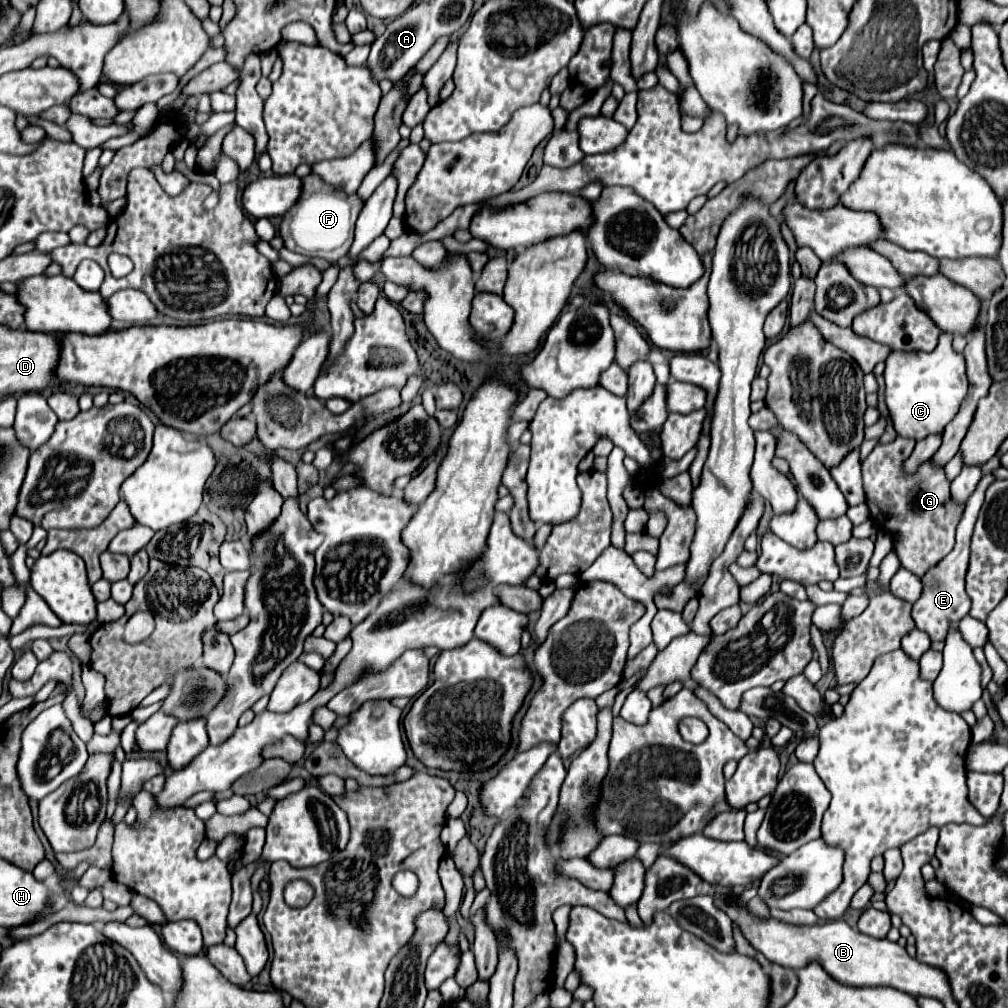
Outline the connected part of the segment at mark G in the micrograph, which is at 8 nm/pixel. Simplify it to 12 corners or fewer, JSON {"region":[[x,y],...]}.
{"region":[[915,440],[877,444],[861,466],[871,518],[923,576],[953,548],[965,504]]}

